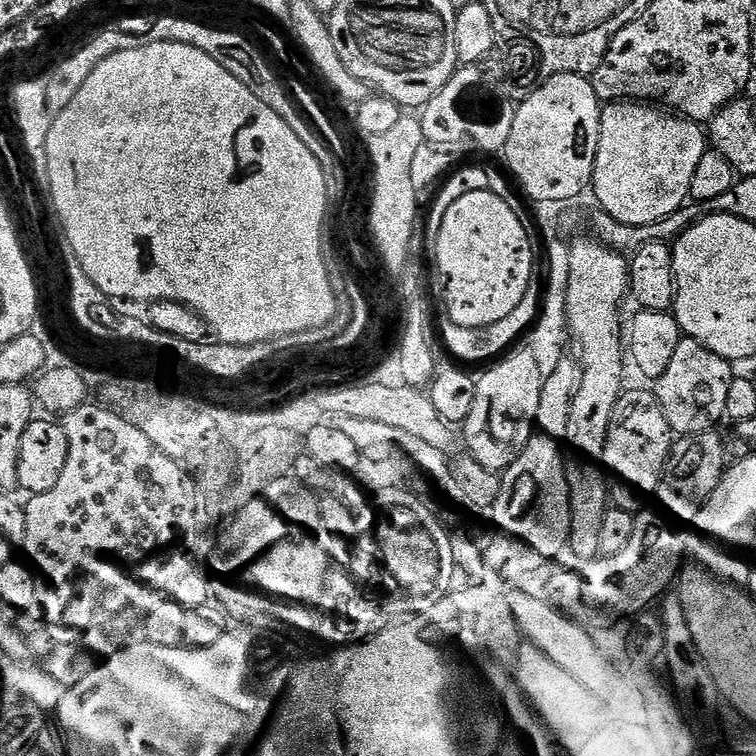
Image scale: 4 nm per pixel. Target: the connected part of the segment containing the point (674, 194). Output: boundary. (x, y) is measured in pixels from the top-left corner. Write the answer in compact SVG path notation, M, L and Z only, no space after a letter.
M608 102L600 109L600 137L598 138L598 150L594 158L594 170L592 171L592 183L590 192L596 195L599 207L606 214L619 218L638 218L634 216L644 216L640 218L659 218L674 214L675 211L685 206L689 199L692 183L694 182L694 169L698 167L698 162L702 162L706 151L706 132L699 123L687 119L679 114L673 114L668 110L661 110L648 102Z

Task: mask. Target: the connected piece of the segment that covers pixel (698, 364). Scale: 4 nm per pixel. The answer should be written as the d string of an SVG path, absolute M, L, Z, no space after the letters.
M687 338L678 342L678 350L674 350L670 366L666 366L666 372L654 382L662 414L666 414L666 422L673 433L689 436L695 432L707 432L715 429L719 420L725 419L727 391L734 378L732 368L729 361L702 346L702 342Z

